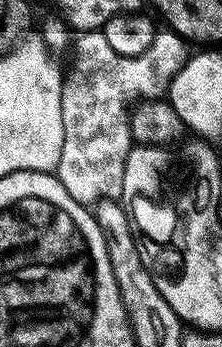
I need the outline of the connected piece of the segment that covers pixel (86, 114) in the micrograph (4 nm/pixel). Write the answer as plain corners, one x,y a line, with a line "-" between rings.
83,31
75,41
71,62
65,65
63,90
61,91
61,123
65,127
65,143
62,144
61,160
56,177
73,199
82,205
92,206
103,200
120,200
124,189
125,163
131,154
131,113
133,103
154,101
170,90
171,81
181,71
189,56
188,42
172,31
156,32
153,43
141,55
126,57
117,55
109,47
109,39
101,31

